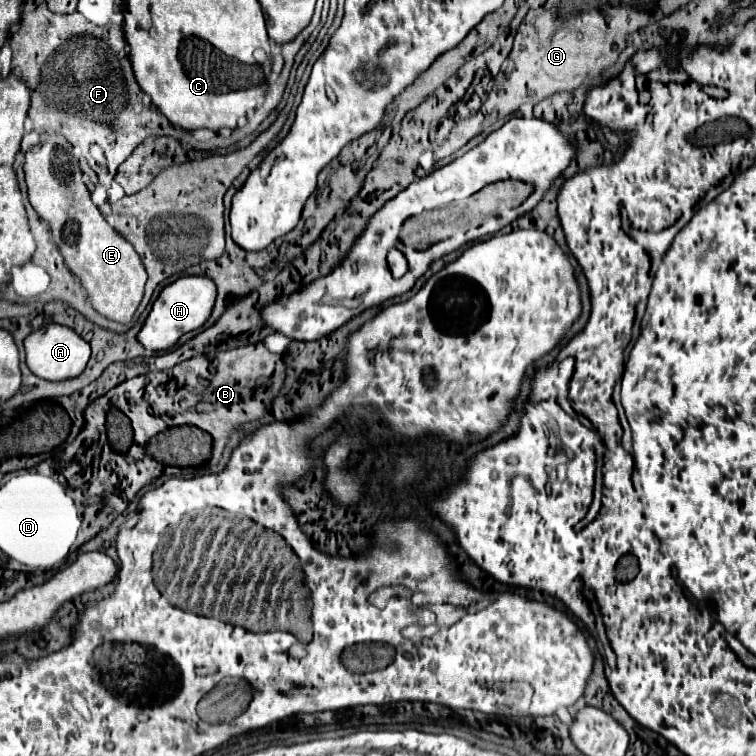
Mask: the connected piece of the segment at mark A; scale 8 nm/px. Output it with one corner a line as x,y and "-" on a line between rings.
48,324
28,334
24,340
28,368
44,380
66,380
84,372
90,358
90,344
72,328
62,324

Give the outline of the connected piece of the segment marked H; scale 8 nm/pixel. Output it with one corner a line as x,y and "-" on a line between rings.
202,276
178,278
176,282
168,284
156,298
142,330
138,332
138,342
152,352
160,352
174,346
182,334
200,328
208,320
214,300
216,300
216,286
210,278
202,278

